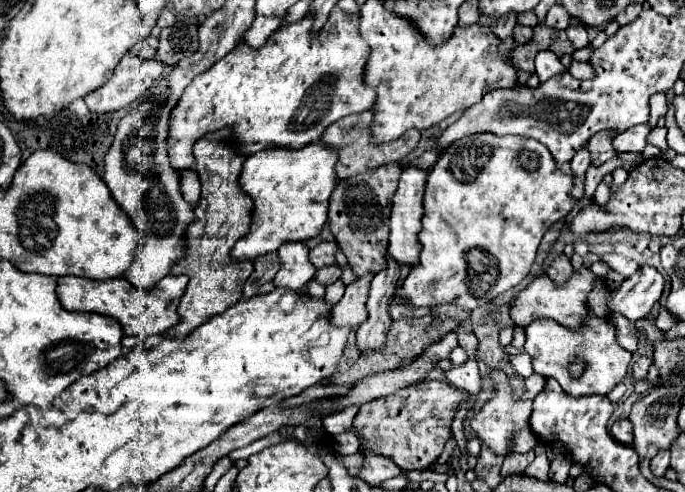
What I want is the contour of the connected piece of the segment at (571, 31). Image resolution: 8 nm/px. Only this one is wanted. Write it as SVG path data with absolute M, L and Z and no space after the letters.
M570 25L565 29L565 33L567 33L568 39L575 45L575 49L581 49L581 47L585 47L587 43L589 43L589 39L587 39L587 29L583 27L583 25Z

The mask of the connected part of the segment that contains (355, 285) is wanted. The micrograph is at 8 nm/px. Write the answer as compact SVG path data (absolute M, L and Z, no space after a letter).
M367 273L363 277L357 277L353 283L347 285L343 299L333 307L331 321L337 327L351 325L357 327L367 321L367 295L369 295L369 283L373 279L373 273Z

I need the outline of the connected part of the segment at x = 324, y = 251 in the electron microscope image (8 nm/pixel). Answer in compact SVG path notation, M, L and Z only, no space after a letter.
M323 241L323 243L319 243L317 247L313 247L309 251L309 259L315 265L315 269L335 265L335 253L337 253L337 249L339 247L337 247L335 241Z

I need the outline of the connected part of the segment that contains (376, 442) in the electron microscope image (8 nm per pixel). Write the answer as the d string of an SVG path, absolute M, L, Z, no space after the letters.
M425 379L411 385L403 393L381 397L359 407L353 421L353 429L365 441L365 451L391 459L401 469L427 469L445 447L451 437L451 421L457 405L463 401L463 393L445 381Z

